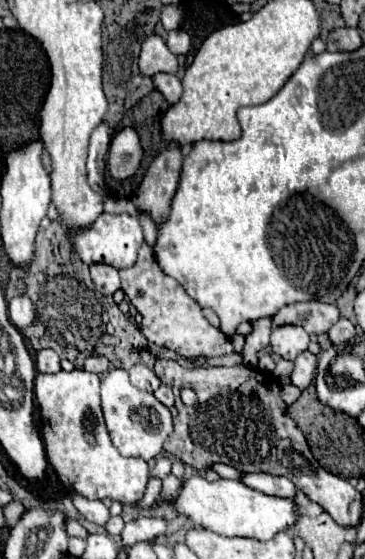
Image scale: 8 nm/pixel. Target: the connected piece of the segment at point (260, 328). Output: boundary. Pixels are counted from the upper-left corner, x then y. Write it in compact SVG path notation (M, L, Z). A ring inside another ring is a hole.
M260 319L254 323L252 333L246 337L246 347L242 351L246 367L258 367L256 353L270 345L270 319Z

